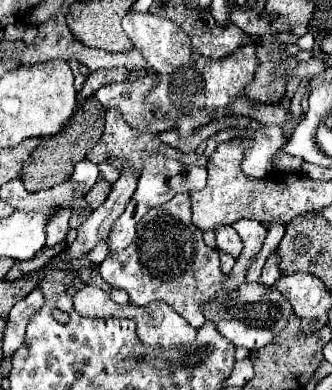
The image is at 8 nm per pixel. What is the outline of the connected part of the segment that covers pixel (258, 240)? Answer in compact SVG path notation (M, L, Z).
M239 219L233 223L235 231L239 233L239 237L243 239L243 253L239 255L233 271L229 273L229 287L237 287L241 283L245 283L245 273L249 269L249 265L253 263L253 259L259 255L261 247L263 247L263 241L267 237L267 229L265 225L261 225L259 221L255 219Z

